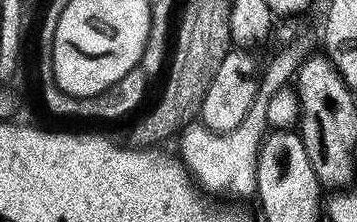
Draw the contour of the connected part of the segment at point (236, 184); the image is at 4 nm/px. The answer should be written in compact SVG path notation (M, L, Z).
M300 36L288 46L280 49L261 73L256 98L248 113L235 130L228 132L213 132L201 119L190 120L179 132L176 143L179 159L189 169L197 185L209 195L222 194L234 198L253 197L257 193L258 152L269 129L269 99L276 91L287 87L295 77L298 68L309 57L316 42L308 36Z

